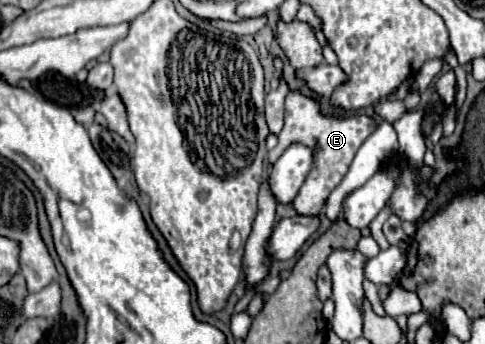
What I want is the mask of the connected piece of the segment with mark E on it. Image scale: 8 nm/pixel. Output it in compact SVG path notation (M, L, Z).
M294 89L286 95L286 123L282 133L278 135L278 145L268 153L270 163L276 161L292 143L302 143L312 149L314 163L310 169L310 175L304 181L304 187L298 191L294 199L294 209L300 215L316 215L324 209L324 203L334 191L342 177L348 173L348 167L360 149L360 145L376 131L378 123L374 117L368 115L350 115L350 117L336 117L336 115L324 115L320 109L320 103L314 97L304 95L302 91Z

